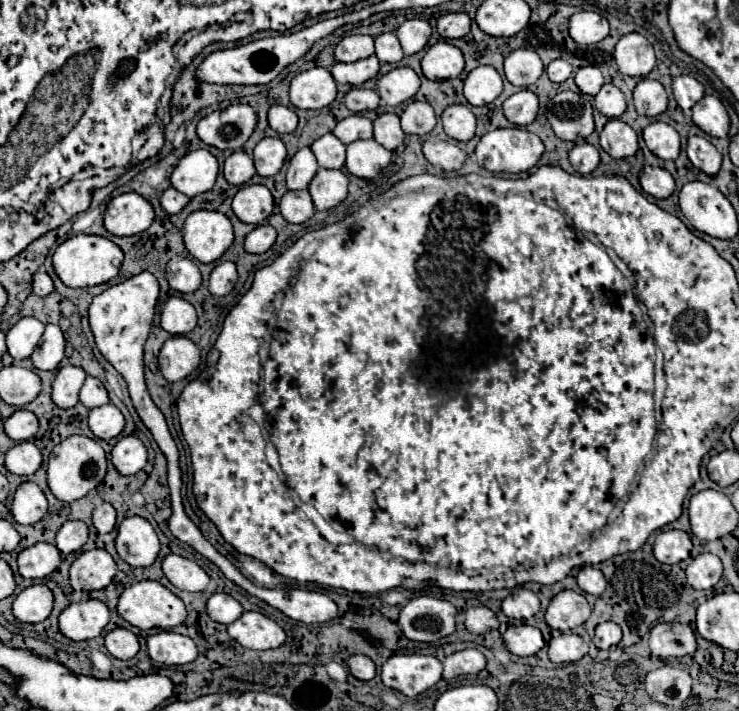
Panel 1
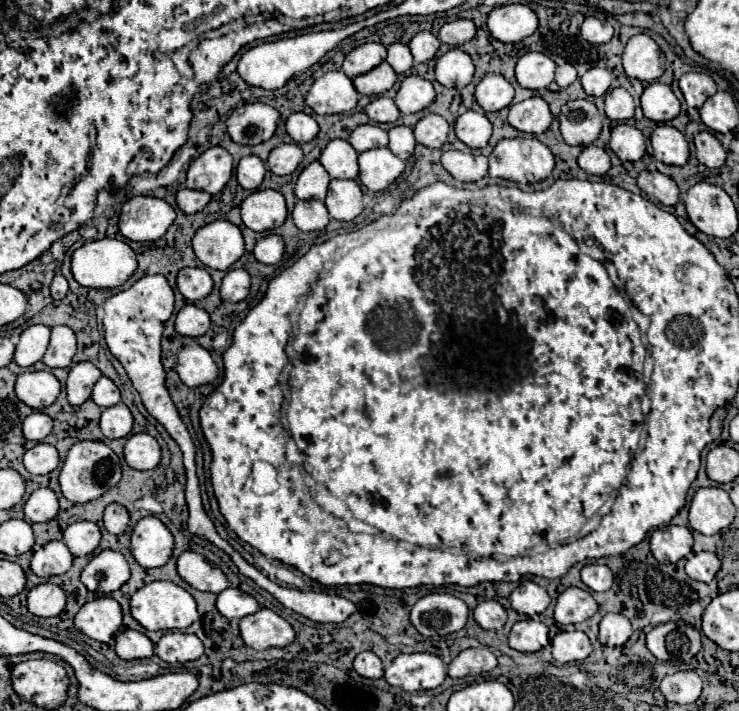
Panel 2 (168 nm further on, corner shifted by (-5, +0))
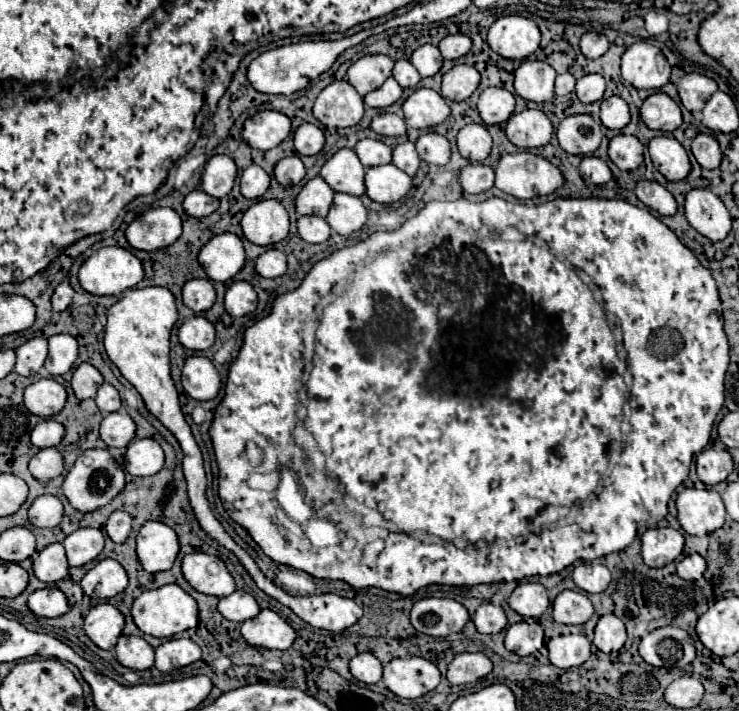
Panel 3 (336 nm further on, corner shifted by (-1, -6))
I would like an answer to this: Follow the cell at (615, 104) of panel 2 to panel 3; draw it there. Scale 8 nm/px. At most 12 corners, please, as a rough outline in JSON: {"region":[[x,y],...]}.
{"region":[[620,96],[602,100],[600,120],[610,130],[630,122]]}

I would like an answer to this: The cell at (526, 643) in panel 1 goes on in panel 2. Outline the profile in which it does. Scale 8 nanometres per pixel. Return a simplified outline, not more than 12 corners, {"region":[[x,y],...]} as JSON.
{"region":[[522,620],[512,626],[510,646],[538,652],[548,644],[542,622]]}

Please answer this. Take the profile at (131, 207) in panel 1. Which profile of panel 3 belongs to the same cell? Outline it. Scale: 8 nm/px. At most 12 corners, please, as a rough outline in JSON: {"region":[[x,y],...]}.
{"region":[[152,208],[126,228],[136,250],[160,250],[182,236],[172,208]]}

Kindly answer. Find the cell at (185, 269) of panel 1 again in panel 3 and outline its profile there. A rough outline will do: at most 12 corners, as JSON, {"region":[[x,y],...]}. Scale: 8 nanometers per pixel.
{"region":[[190,280],[182,290],[184,304],[206,312],[216,302],[210,280]]}

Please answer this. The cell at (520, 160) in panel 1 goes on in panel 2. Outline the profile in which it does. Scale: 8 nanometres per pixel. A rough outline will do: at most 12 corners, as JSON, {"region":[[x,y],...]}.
{"region":[[504,138],[488,174],[512,182],[550,176],[554,156],[538,138]]}

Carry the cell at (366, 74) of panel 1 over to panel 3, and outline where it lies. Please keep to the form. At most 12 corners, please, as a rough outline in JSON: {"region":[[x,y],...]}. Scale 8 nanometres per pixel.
{"region":[[388,78],[378,90],[368,92],[370,108],[388,108],[402,98],[402,86]]}

